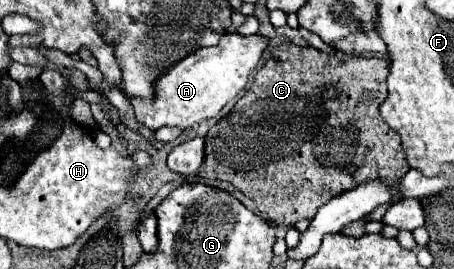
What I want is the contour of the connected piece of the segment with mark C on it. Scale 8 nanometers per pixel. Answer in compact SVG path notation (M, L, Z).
M294 43L278 45L272 57L258 69L246 95L238 99L226 117L208 129L200 177L230 181L284 229L300 219L312 219L332 197L370 179L382 179L388 185L400 183L410 165L400 137L380 115L380 105L386 99L386 75L388 63L378 57L350 57L342 61L314 47L298 47Z

